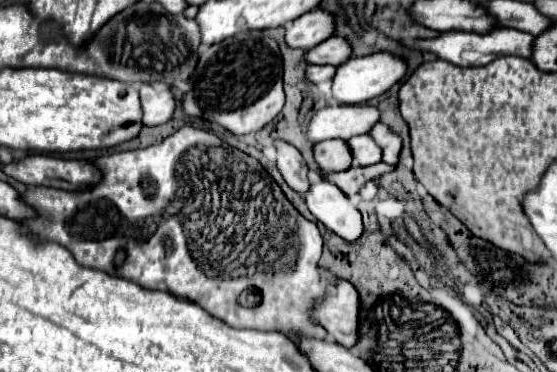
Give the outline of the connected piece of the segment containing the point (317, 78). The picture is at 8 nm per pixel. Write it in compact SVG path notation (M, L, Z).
M308 65L306 67L306 79L312 83L320 83L320 81L330 81L332 73L336 71L336 67L332 65Z

